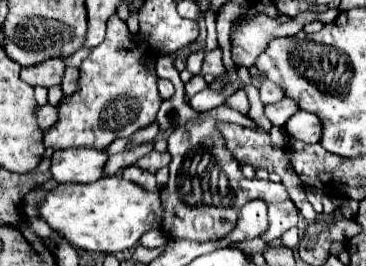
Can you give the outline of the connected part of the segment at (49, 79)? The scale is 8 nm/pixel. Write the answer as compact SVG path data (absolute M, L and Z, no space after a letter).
M55 57L55 59L41 61L41 63L33 65L33 67L21 69L21 79L25 79L25 83L29 83L29 85L53 87L53 85L59 85L61 83L63 71L65 71L63 59L61 57Z

